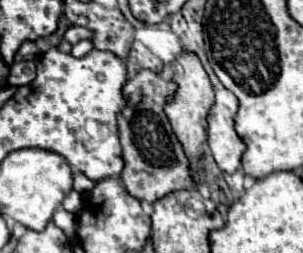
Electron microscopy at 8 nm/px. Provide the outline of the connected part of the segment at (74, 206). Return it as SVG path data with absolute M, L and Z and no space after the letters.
M72 191L66 199L64 199L64 203L62 203L62 207L66 209L66 211L70 211L70 213L78 213L80 209L82 209L82 195L80 193L76 193L76 191Z

